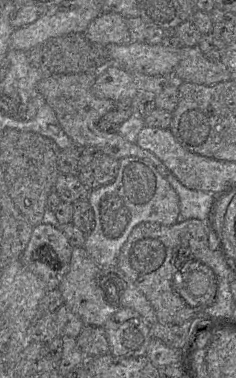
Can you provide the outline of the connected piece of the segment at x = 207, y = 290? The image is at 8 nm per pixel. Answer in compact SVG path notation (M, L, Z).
M178 254L175 258L174 289L186 299L190 307L197 307L197 313L201 308L214 305L217 297L217 279L213 270L194 256Z

